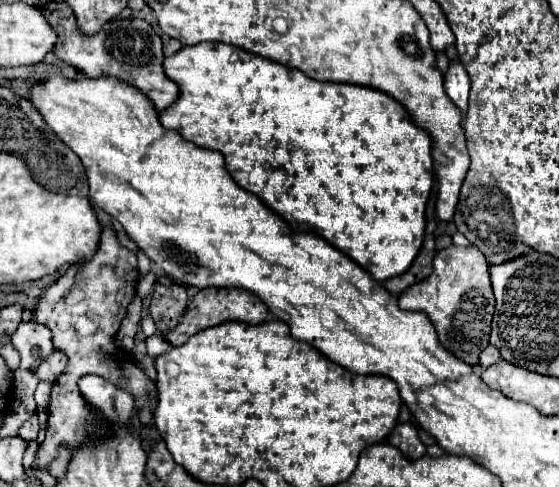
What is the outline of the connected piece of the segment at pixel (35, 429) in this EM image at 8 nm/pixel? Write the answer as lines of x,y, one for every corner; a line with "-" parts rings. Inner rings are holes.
34,415
32,419
26,421
26,425
22,425
22,429
20,429
18,435
20,435
26,443
30,443
30,441
36,441
38,433
40,433
40,425
38,425
38,417

